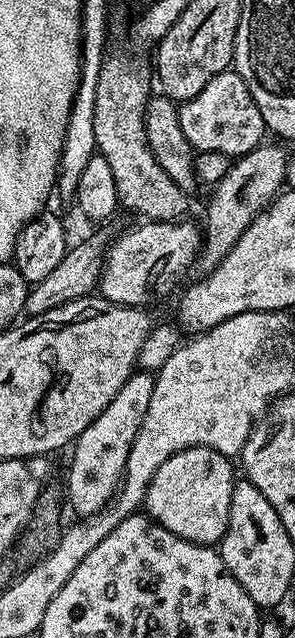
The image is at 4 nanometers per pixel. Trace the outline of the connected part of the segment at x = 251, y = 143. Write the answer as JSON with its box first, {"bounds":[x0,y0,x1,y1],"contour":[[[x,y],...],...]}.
{"bounds":[178,71,268,159],"contour":[[[233,71],[216,75],[200,95],[181,102],[178,114],[180,129],[198,153],[220,151],[228,158],[237,159],[263,144],[265,137],[262,136],[268,133],[260,107],[256,107],[256,99],[252,99],[252,91],[248,91],[242,76]]]}

